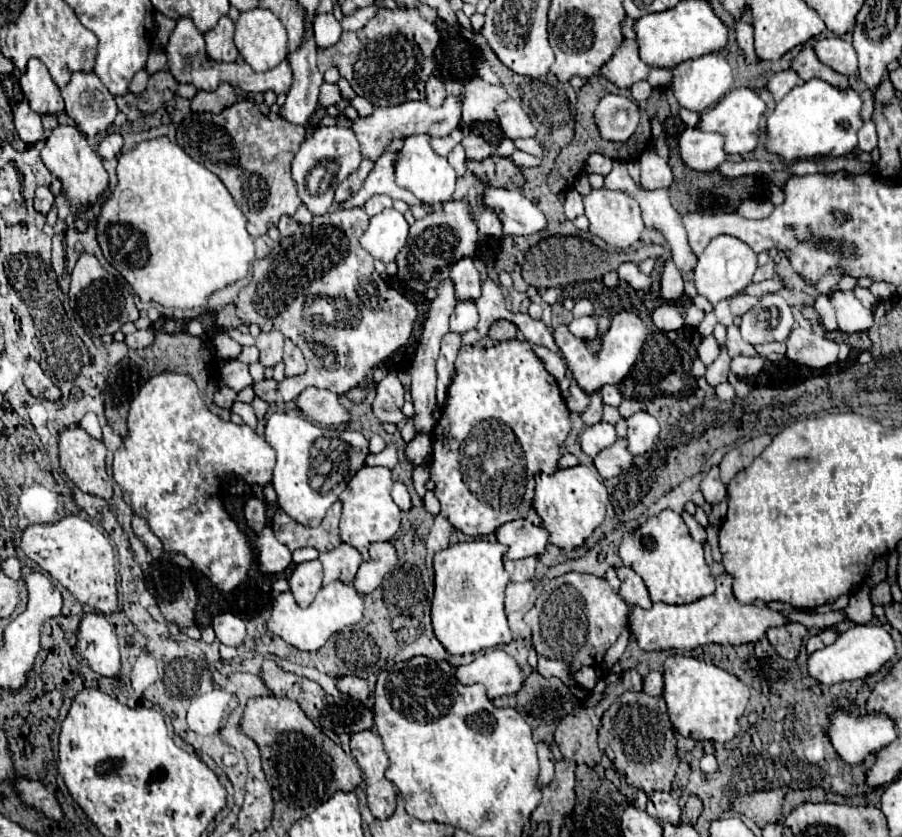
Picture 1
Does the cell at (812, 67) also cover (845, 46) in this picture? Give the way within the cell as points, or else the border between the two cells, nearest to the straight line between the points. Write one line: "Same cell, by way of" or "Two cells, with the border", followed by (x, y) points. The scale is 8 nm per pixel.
Two cells, with the border (813, 48), (817, 59), (821, 63), (828, 65), (833, 71), (846, 75), (852, 80)

